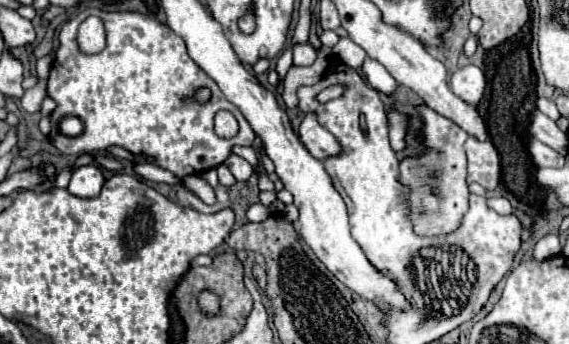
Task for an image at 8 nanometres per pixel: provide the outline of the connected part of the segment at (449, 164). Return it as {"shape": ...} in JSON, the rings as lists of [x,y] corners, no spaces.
{"shape":[[[421,106],[419,114],[425,120],[423,140],[429,152],[421,158],[407,158],[401,162],[401,182],[411,188],[411,218],[415,224],[415,232],[423,236],[447,234],[461,224],[461,218],[467,212],[469,190],[465,182],[465,132],[455,122],[439,116],[427,106]]]}

